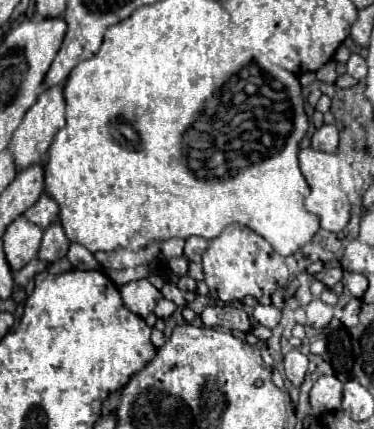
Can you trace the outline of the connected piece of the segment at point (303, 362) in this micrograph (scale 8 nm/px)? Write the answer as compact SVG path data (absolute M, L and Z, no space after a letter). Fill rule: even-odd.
M297 348L289 350L283 358L283 366L285 366L285 378L293 384L293 386L299 386L303 382L303 378L307 376L307 366L309 366L309 360L305 354L301 354Z

